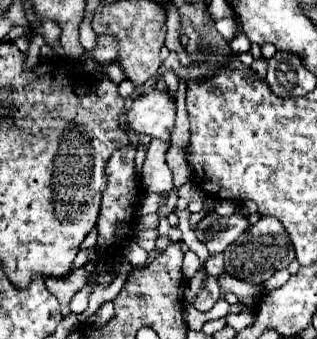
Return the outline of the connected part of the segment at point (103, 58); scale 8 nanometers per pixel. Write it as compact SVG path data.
M100 35L96 39L96 47L94 47L94 57L100 65L112 63L116 61L116 53L118 53L118 41L116 37L108 37L108 35Z

